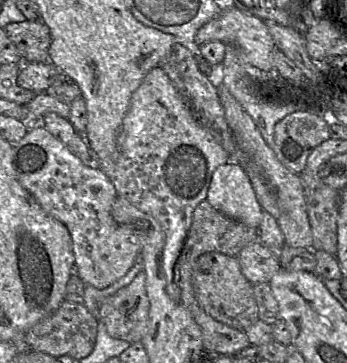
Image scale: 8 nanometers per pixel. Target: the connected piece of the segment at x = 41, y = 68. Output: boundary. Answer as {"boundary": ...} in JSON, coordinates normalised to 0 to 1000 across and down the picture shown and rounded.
{"boundary":[[[66,174],[49,212],[49,231],[98,256],[130,256],[138,240],[182,201],[153,174]]]}

